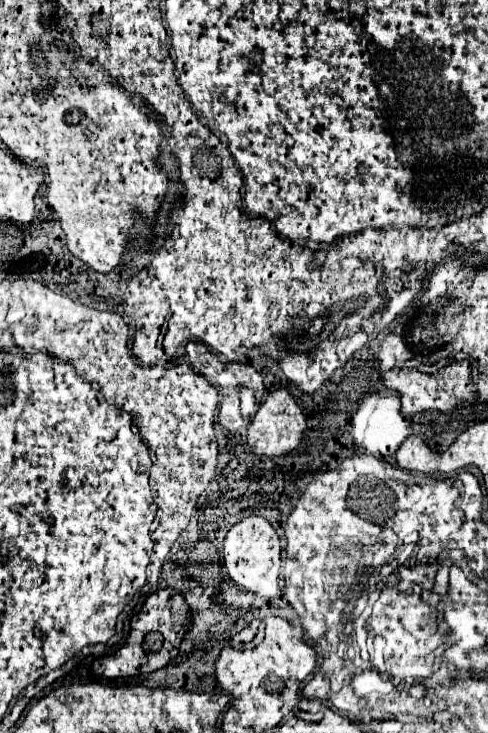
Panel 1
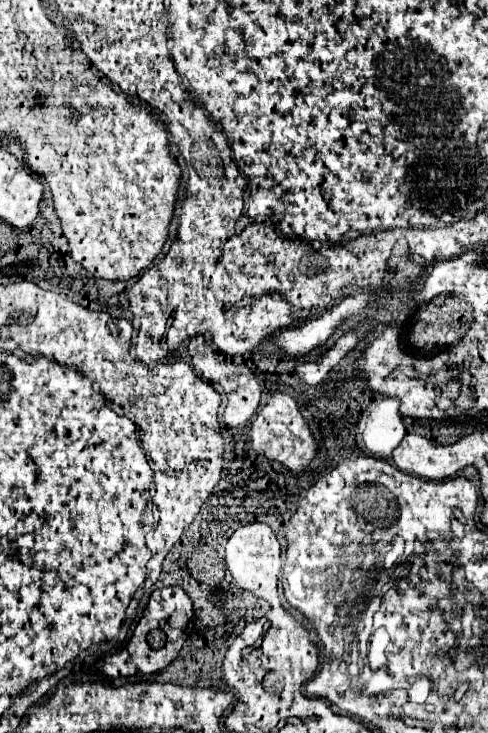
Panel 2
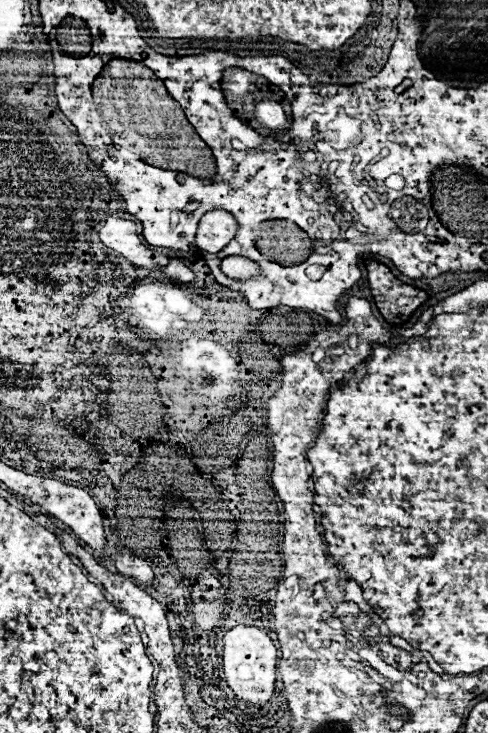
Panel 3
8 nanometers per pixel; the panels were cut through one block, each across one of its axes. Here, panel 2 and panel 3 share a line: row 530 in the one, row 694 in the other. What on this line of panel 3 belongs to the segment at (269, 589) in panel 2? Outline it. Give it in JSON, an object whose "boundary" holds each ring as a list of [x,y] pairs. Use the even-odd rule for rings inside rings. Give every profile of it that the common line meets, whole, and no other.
{"boundary":[[[236,626],[224,636],[224,676],[236,698],[248,706],[262,708],[270,702],[276,684],[276,646],[268,632],[254,626]]]}

